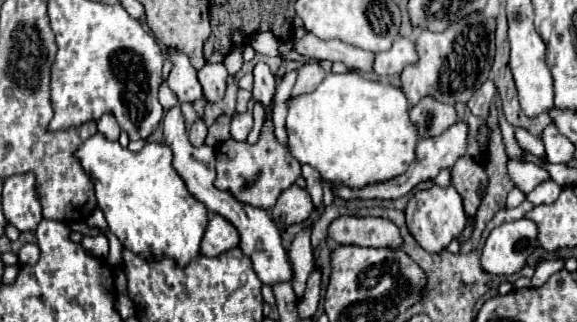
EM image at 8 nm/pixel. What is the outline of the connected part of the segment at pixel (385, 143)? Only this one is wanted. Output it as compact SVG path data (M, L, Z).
M328 73L312 93L286 101L288 151L314 167L324 181L358 189L402 175L414 161L418 141L408 117L408 101L398 87L368 81L360 73Z

